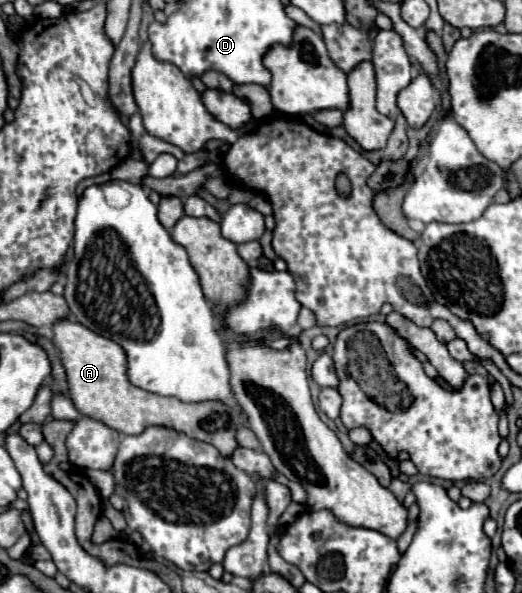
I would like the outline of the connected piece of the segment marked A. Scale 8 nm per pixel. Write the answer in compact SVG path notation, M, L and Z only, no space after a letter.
M67 319L59 321L55 323L53 333L53 343L61 351L63 367L67 373L69 397L81 411L81 415L103 421L123 435L139 435L147 425L175 429L179 433L195 437L197 441L215 445L215 449L219 449L223 457L233 457L235 449L239 447L235 433L243 427L239 411L223 405L223 401L185 403L175 397L155 395L131 385L127 377L127 353L123 351L123 347L79 323Z

